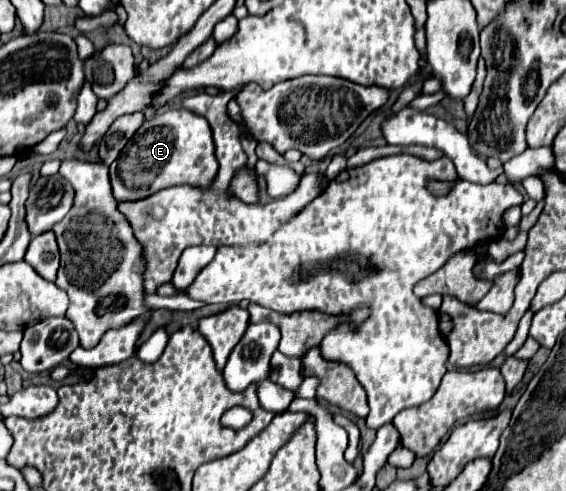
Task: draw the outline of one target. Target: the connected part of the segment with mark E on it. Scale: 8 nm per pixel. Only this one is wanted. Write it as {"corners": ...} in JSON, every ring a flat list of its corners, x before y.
{"corners":[[178,108,146,120,122,154,110,164,110,182,116,200,140,200,168,186,206,186,218,170,208,120]]}

